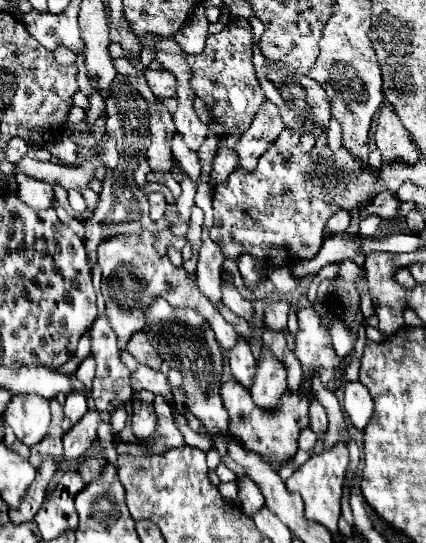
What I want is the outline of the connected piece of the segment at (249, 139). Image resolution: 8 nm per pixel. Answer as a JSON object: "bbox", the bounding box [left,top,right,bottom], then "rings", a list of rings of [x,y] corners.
{"bbox":[234,104,282,172],"rings":[[[262,104],[252,126],[240,136],[238,146],[234,148],[238,156],[238,168],[252,172],[252,168],[256,168],[258,164],[258,158],[274,144],[280,132],[282,132],[282,120],[278,108]]]}

